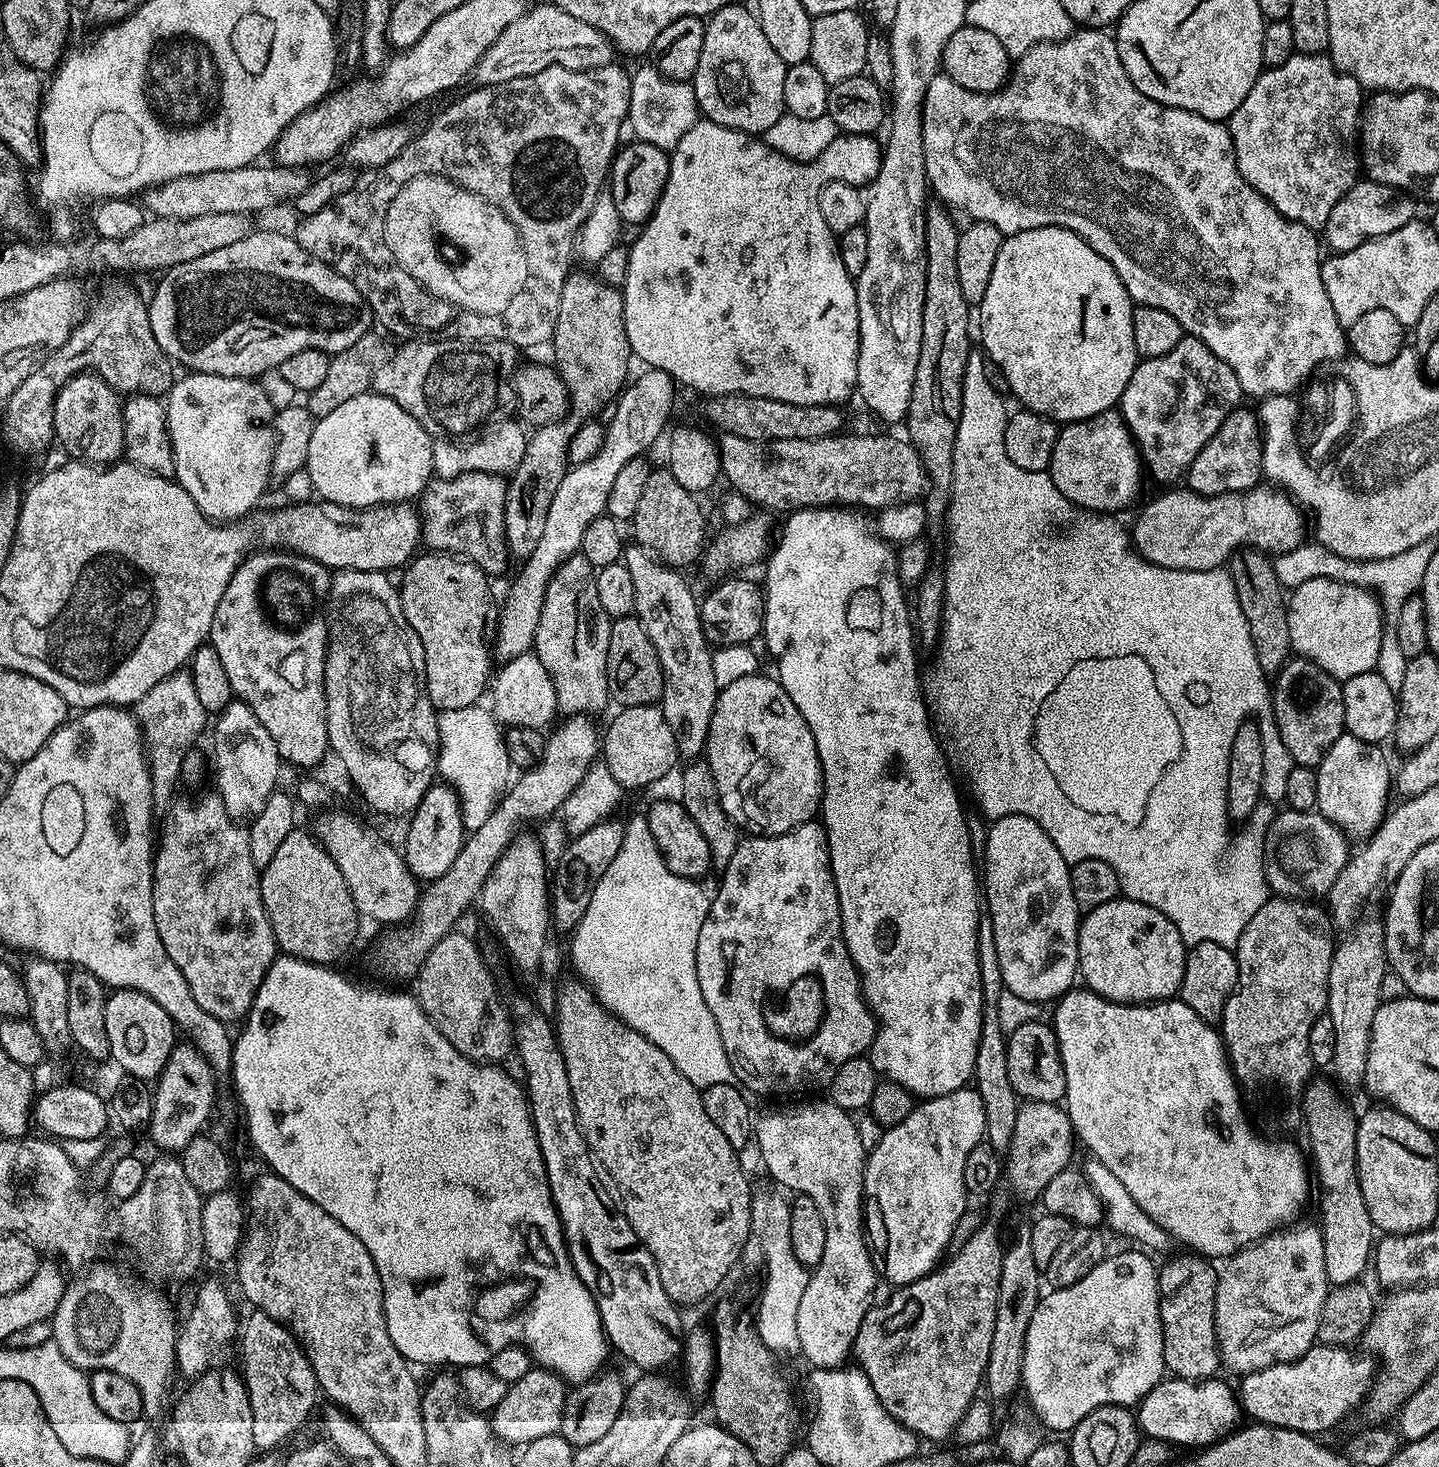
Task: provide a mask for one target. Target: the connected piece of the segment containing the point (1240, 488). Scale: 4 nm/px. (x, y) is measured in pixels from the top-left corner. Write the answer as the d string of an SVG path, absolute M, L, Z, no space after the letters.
M1241 406L1222 422L1218 434L1202 446L1198 458L1188 467L1186 473L1187 487L1199 496L1221 496L1227 492L1248 492L1251 488L1257 487L1262 480L1262 429L1258 423L1258 416L1255 411L1247 412L1247 407Z

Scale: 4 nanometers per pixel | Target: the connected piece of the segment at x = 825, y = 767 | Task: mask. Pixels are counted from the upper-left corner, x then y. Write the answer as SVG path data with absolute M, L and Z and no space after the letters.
M817 506L814 508L798 508L787 513L788 521L784 524L784 529L780 532L780 537L775 537L770 551L766 556L764 568L764 580L762 579L762 591L764 593L764 627L762 629L762 641L768 647L770 655L776 659L775 675L780 681L780 685L790 694L790 702L798 706L798 714L810 726L810 734L814 734L814 746L818 750L820 759L820 769L824 779L824 796L820 800L819 815L822 817L824 833L828 839L828 853L832 863L832 873L836 879L836 889L838 890L838 902L840 903L840 917L842 918L842 930L844 931L844 941L848 947L850 958L854 962L856 972L860 975L860 990L864 994L864 1001L871 1008L873 1016L876 1018L877 1027L876 1037L870 1049L870 1059L875 1066L877 1073L883 1074L887 1079L898 1082L907 1092L912 1093L916 1098L931 1098L933 1096L945 1096L954 1090L965 1087L972 1080L972 1071L974 1070L974 1058L978 1054L978 1038L982 1030L982 1018L984 1017L984 999L982 998L982 986L980 985L980 971L978 970L978 934L980 933L979 916L982 911L982 900L978 895L978 868L972 865L974 855L972 852L970 834L967 832L968 816L964 808L960 805L960 796L956 793L956 784L952 781L952 772L948 769L948 760L944 757L944 752L940 749L940 744L936 741L936 736L932 733L934 729L933 721L930 719L930 708L926 703L926 692L922 687L922 672L916 669L916 652L918 653L917 637L914 635L914 620L910 615L910 604L904 601L905 585L900 582L900 566L898 563L898 552L889 541L881 538L875 531L868 529L868 520L856 510L849 510L844 506Z

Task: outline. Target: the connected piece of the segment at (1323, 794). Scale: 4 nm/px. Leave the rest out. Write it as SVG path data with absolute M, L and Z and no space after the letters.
M1345 734L1336 739L1322 762L1315 767L1318 778L1316 808L1332 824L1353 837L1371 836L1390 808L1388 791L1391 793L1394 788L1394 772L1388 769L1388 760L1378 745L1354 734Z

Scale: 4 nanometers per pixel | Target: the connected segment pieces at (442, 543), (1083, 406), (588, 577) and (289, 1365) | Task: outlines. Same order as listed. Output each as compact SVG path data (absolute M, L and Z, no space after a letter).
M466 472L453 480L433 479L418 500L422 525L422 540L431 551L441 554L459 554L465 560L477 564L489 577L496 575L510 564L506 530L504 529L504 503L508 497L508 484L504 476L492 476L488 472Z
M1031 228L1025 232L1013 232L998 250L998 262L994 262L994 274L990 274L990 286L986 286L986 294L978 305L980 312L980 340L984 343L983 351L987 359L1000 367L1006 383L1012 392L1021 400L1023 407L1029 412L1037 412L1039 416L1047 416L1057 422L1071 422L1094 418L1103 412L1113 411L1119 405L1122 394L1126 390L1126 382L1130 382L1130 374L1134 374L1138 357L1134 346L1134 318L1132 309L1134 301L1128 297L1126 286L1118 278L1114 266L1092 249L1091 243L1078 232L1069 228Z
M582 555L561 562L546 586L538 618L534 654L554 682L556 706L565 717L595 714L610 704L606 654L610 650L613 617L602 610L596 574L597 569Z
M259 1310L249 1311L248 1321L243 1321L242 1331L238 1336L240 1356L244 1359L242 1379L248 1390L250 1410L254 1414L254 1446L257 1450L276 1450L279 1444L284 1444L304 1423L312 1412L318 1397L316 1371L308 1361L308 1355L299 1340L292 1335L292 1329L270 1318Z

